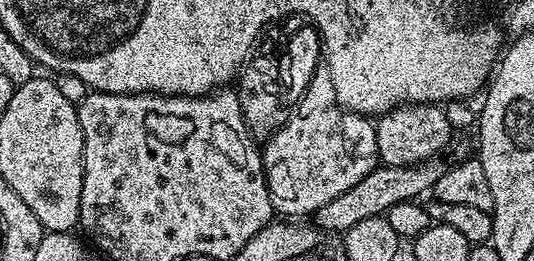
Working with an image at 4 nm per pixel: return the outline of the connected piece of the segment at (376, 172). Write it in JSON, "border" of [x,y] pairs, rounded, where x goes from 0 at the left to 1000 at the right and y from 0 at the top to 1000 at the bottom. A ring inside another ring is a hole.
{"border":[[[831,605],[807,609],[800,625],[779,625],[773,640],[706,636],[672,709],[650,724],[650,739],[635,739],[635,755],[612,770],[597,805],[586,812],[582,839],[605,885],[644,893],[657,862],[672,862],[672,847],[687,847],[687,831],[719,828],[740,785],[787,766],[788,743],[809,736],[815,693],[830,678],[837,625]]]}

